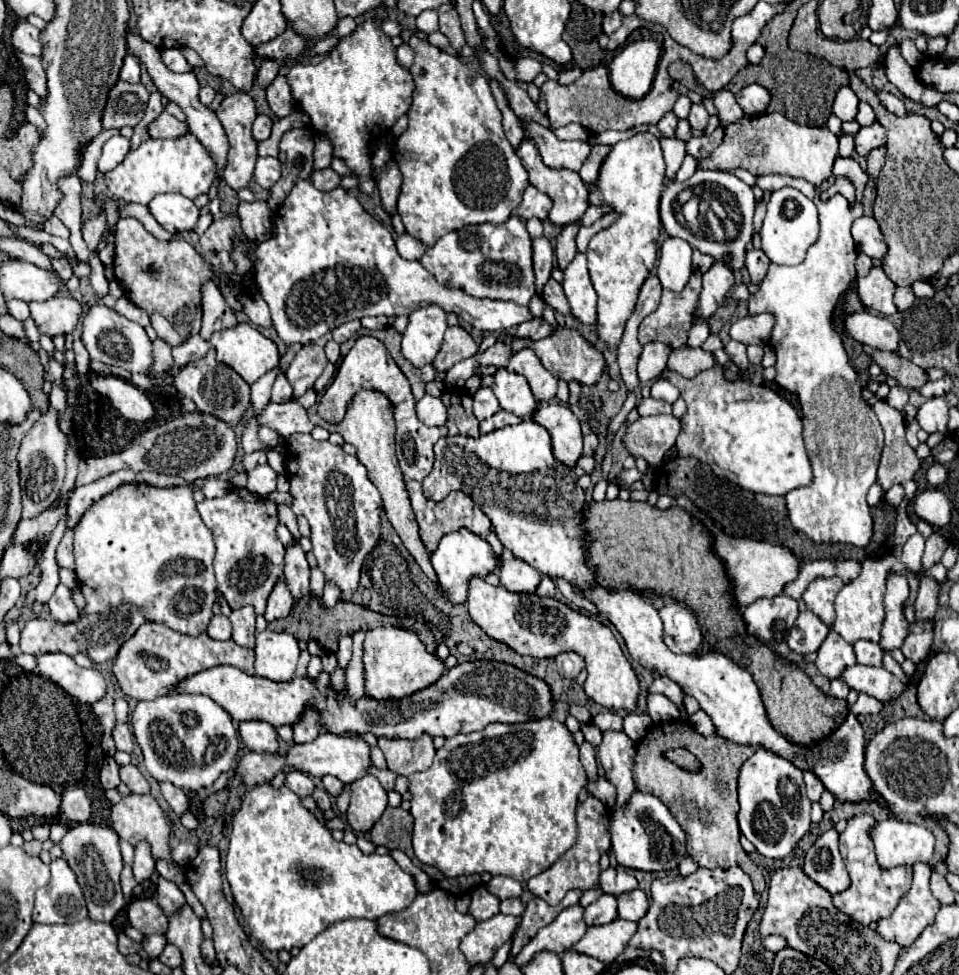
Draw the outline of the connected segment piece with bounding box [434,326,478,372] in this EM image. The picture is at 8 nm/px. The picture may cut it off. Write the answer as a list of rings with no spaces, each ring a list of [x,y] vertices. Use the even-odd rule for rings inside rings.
[[[452,326],[444,334],[444,342],[434,360],[434,366],[438,368],[438,372],[446,372],[456,362],[470,358],[476,352],[478,352],[478,344],[474,342],[474,338],[462,326]]]

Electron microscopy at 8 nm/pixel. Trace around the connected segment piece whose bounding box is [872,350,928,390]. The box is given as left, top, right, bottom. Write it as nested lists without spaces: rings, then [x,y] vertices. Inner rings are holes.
[[[874,350],[872,362],[876,362],[886,376],[894,378],[902,388],[908,390],[918,390],[924,386],[926,380],[926,370],[918,368],[916,364],[910,364],[910,360],[898,356],[896,352],[886,352],[886,350]]]

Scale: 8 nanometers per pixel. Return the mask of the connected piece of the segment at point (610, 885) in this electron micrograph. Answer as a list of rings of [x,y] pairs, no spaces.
[[[618,866],[618,868],[606,868],[602,870],[600,874],[600,888],[608,894],[622,894],[622,892],[628,892],[628,890],[634,890],[638,886],[636,878],[632,874],[628,874],[626,868]]]

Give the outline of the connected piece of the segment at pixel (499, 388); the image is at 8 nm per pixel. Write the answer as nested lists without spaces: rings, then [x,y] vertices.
[[[500,368],[494,374],[492,390],[500,402],[500,408],[514,412],[524,420],[534,416],[538,402],[534,400],[534,394],[530,392],[530,384],[524,376],[508,372],[506,368]]]

